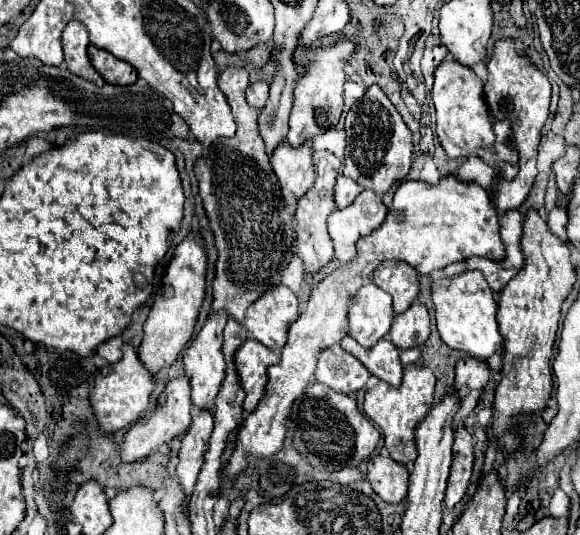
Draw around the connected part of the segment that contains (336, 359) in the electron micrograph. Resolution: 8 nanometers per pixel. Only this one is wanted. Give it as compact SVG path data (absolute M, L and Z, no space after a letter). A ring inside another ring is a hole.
M332 345L320 353L316 377L318 383L344 395L352 395L366 385L370 371L340 345Z

